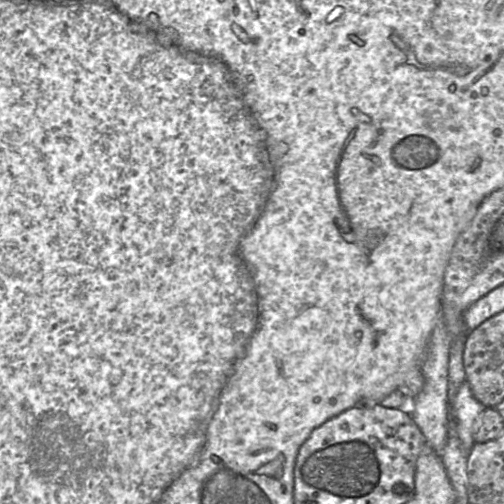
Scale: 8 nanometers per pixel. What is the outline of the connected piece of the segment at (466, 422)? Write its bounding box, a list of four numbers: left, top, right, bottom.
[450,381,485,451]

